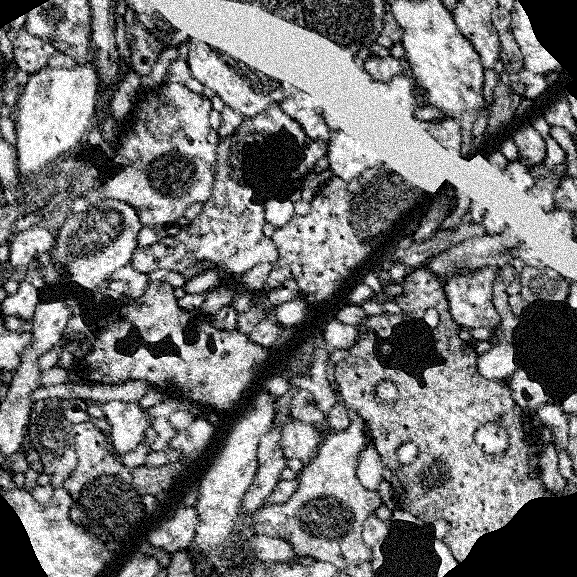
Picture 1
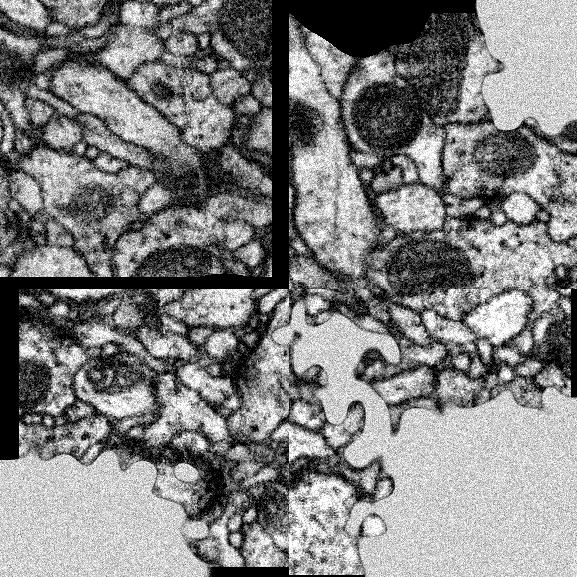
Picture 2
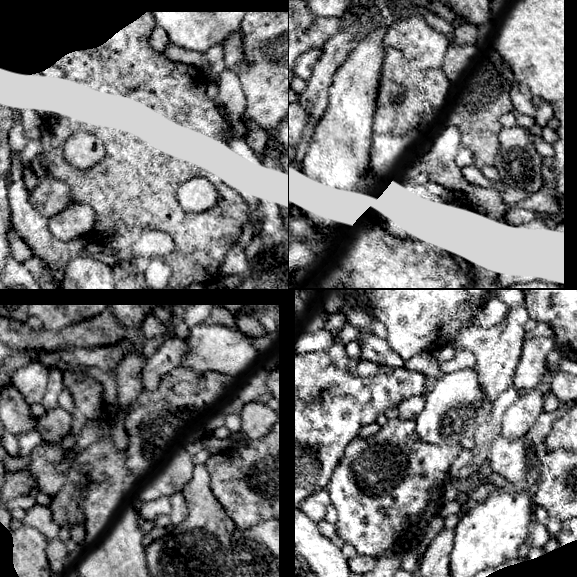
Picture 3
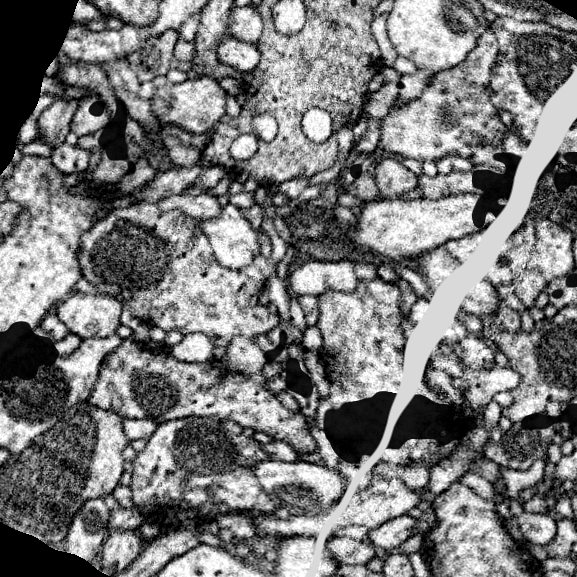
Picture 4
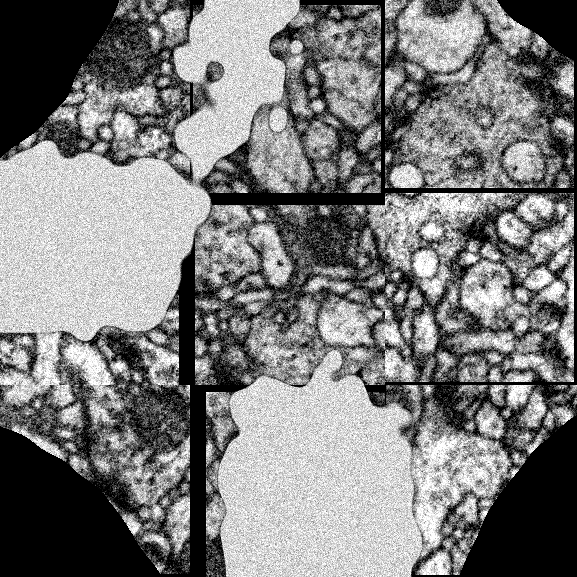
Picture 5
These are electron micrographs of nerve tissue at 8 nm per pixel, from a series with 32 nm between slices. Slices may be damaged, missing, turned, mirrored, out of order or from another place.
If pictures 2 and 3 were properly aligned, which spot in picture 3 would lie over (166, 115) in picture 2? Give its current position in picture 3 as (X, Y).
(386, 71)

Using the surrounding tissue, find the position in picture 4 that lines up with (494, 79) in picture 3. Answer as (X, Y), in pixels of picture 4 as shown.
(576, 375)

